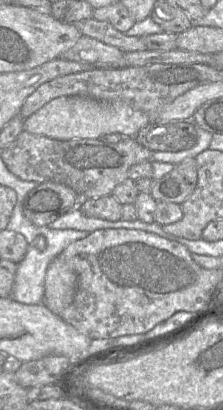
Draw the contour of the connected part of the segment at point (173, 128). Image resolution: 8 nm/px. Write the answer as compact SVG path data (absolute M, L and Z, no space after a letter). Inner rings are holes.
M193 121L150 122L142 127L134 138L152 152L177 152L190 149L198 139Z

